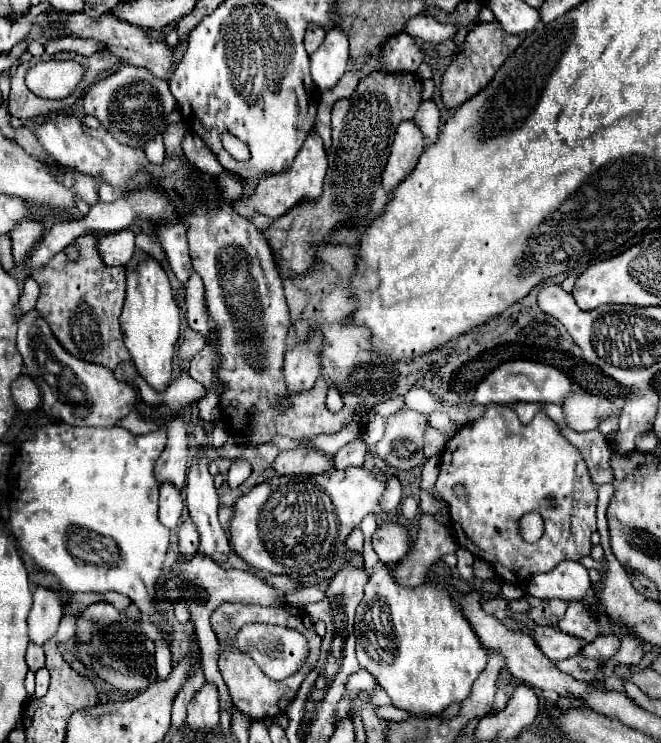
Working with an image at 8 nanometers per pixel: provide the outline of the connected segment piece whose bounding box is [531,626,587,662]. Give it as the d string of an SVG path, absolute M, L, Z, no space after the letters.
M547 626L533 628L531 636L535 638L543 654L553 662L577 656L581 648L587 644L585 640L579 640L577 636L567 636L565 632L559 632L557 628L547 628Z

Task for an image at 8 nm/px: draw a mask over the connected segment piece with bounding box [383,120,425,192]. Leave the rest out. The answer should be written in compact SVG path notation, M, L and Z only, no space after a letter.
M403 120L403 124L399 124L397 128L395 142L389 154L389 162L383 172L383 186L387 192L391 192L405 176L409 176L423 148L425 148L423 134L419 132L417 124L413 120Z

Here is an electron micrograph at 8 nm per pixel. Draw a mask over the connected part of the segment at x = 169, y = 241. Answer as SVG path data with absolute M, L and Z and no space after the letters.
M181 220L175 224L161 224L157 226L157 238L169 258L169 264L177 278L185 284L193 266L191 266L191 256L189 256L189 246L187 246L187 228Z

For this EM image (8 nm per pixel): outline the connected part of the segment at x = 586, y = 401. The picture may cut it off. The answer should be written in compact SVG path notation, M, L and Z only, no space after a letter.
M577 390L565 398L563 410L569 422L569 428L583 432L583 430L597 428L599 422L607 416L619 414L621 406L615 400L589 394L585 390Z

